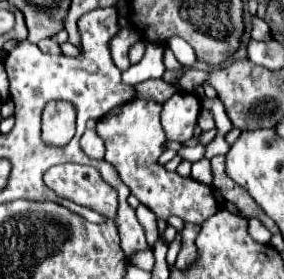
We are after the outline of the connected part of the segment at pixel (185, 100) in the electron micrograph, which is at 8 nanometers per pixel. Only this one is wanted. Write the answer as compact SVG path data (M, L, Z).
M178 92L162 104L162 126L168 140L190 140L194 136L200 98L192 92Z

